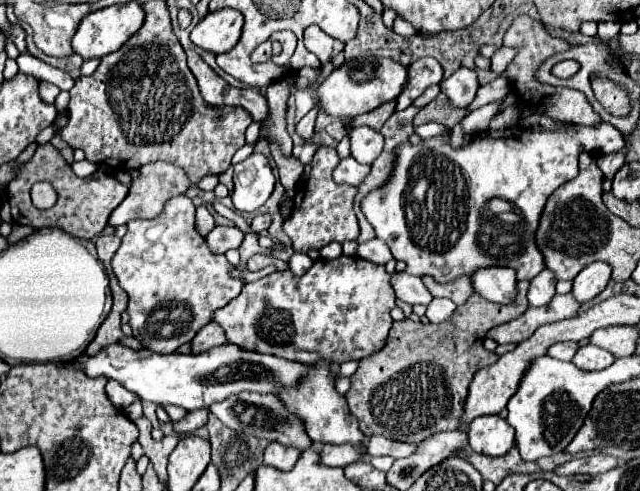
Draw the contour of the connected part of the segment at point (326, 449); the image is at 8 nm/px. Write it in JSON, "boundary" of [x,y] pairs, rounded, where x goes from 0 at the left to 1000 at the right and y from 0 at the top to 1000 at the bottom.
{"boundary":[[[503,904],[500,908],[500,937],[509,949],[531,949],[538,953],[541,945],[550,945],[563,933],[563,916],[544,904]]]}

